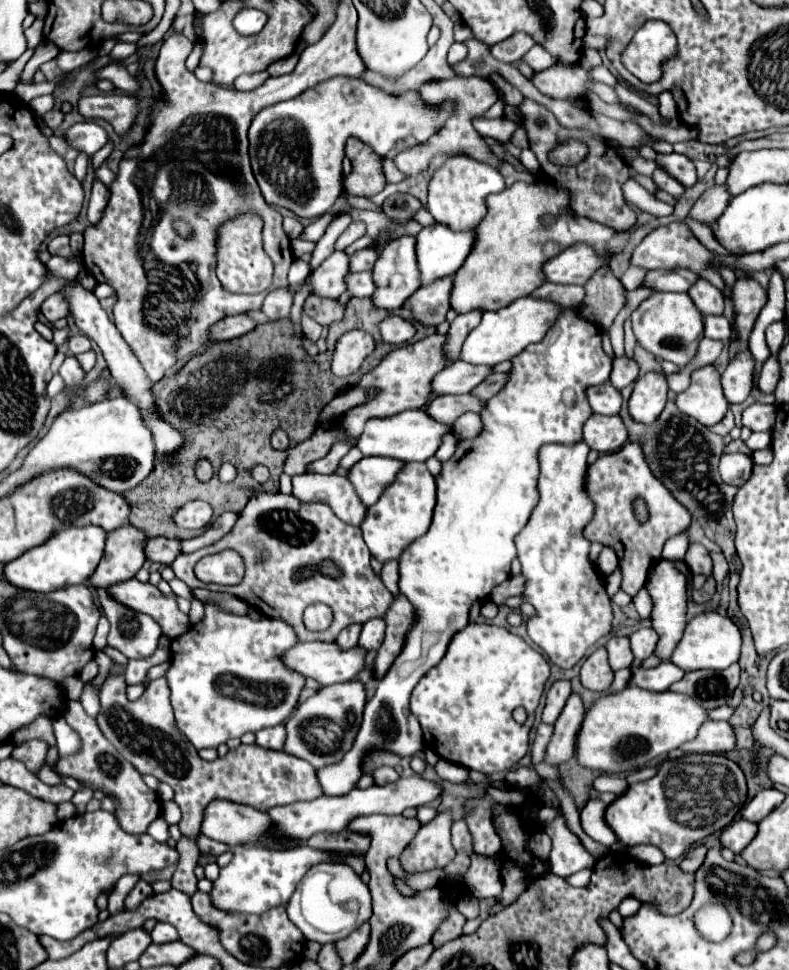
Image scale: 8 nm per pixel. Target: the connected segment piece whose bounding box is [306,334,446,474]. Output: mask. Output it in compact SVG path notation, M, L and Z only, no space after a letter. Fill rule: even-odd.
M428 336L420 342L412 342L412 344L404 344L396 350L392 350L390 354L386 354L380 364L376 368L372 368L370 372L366 372L360 382L356 382L352 388L374 388L376 390L376 396L372 396L368 402L356 406L356 408L350 408L348 412L344 412L340 418L338 418L338 424L340 424L340 440L336 440L332 444L332 450L308 464L306 472L320 472L320 474L332 474L336 468L338 468L338 462L344 454L348 454L348 450L352 448L352 440L358 440L360 432L364 430L364 422L370 420L370 418L384 418L384 416L394 416L398 412L404 412L404 410L410 410L410 408L422 408L428 398L430 398L430 380L432 376L436 376L436 372L440 372L442 368L446 368L446 360L444 360L444 354L442 354L442 346L444 346L444 336Z

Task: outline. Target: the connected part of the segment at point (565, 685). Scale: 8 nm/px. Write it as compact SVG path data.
M564 678L562 680L556 680L550 686L548 694L546 694L546 706L544 706L544 712L542 712L542 720L548 722L548 724L554 724L556 718L560 716L564 704L568 702L570 694L572 694L570 680L564 680Z

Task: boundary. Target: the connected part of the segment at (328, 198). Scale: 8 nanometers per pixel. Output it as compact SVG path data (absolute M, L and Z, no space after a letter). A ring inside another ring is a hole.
M334 76L326 82L320 82L314 88L304 90L300 96L280 102L280 104L274 104L274 106L268 106L254 116L252 126L248 130L252 172L254 172L268 204L284 206L300 218L320 218L322 214L326 214L332 208L332 204L336 202L336 198L342 192L342 158L344 158L346 140L350 136L364 140L380 156L386 156L395 144L392 150L396 155L406 148L424 142L428 136L432 136L432 132L436 132L450 114L452 114L450 104L430 108L428 104L424 104L424 100L420 100L418 94L402 96L402 98L388 96L386 92L372 88L370 84L366 84L360 78Z

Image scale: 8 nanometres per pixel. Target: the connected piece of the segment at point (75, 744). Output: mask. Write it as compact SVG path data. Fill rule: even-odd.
M56 716L52 720L54 726L54 734L56 734L56 742L58 742L58 752L62 756L74 756L74 750L80 748L80 736L76 734L76 730L72 730L64 716Z

